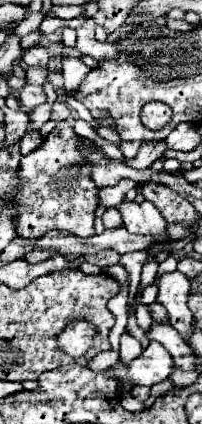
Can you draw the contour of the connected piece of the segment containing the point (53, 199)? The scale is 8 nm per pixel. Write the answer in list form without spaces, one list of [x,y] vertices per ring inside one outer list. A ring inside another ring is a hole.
[[[58,122],[44,142],[22,156],[20,182],[22,188],[16,196],[18,202],[18,236],[42,238],[50,230],[62,230],[74,236],[94,234],[94,212],[100,200],[100,188],[92,180],[92,162],[84,152],[102,152],[102,148],[74,132],[68,122]]]

